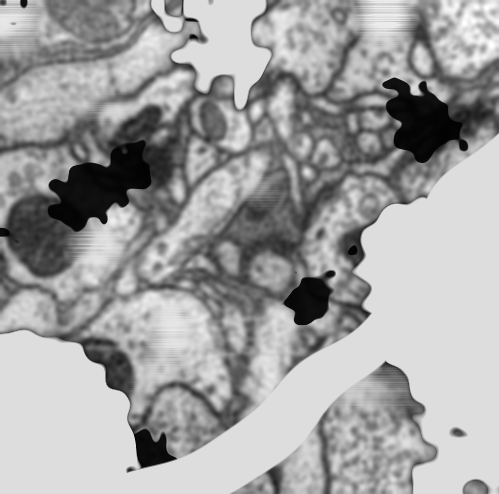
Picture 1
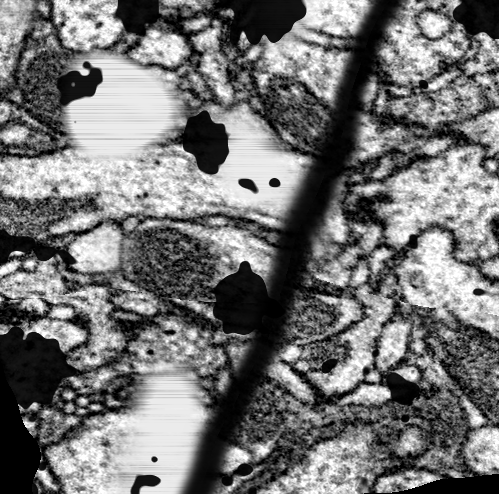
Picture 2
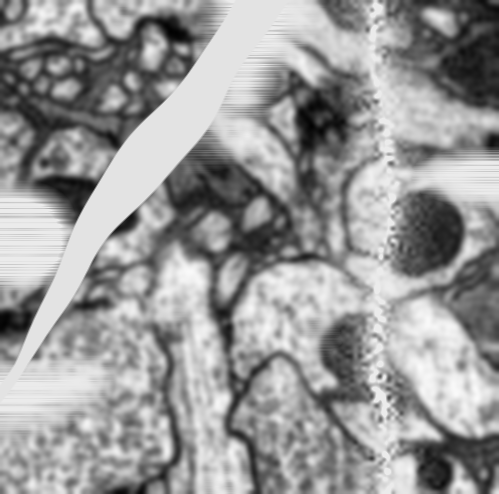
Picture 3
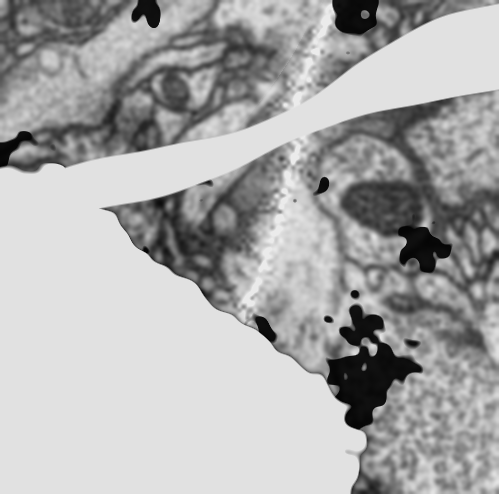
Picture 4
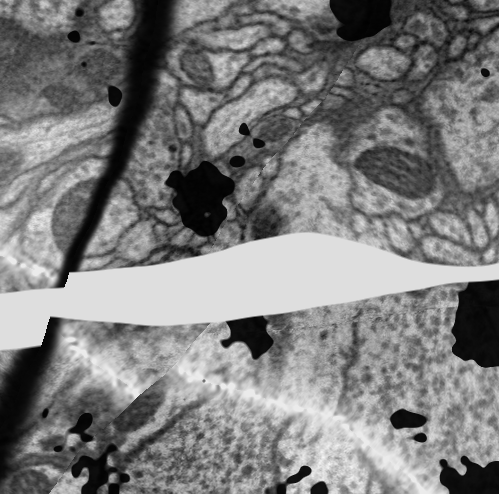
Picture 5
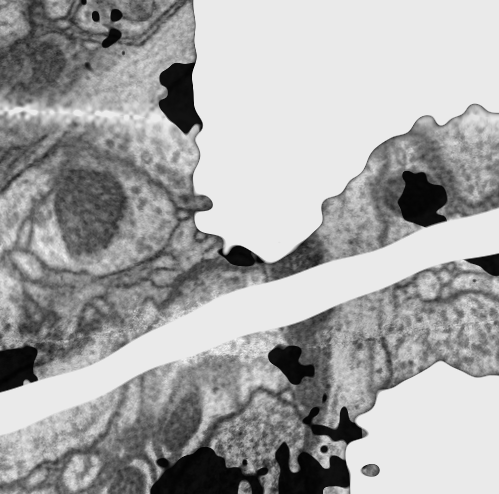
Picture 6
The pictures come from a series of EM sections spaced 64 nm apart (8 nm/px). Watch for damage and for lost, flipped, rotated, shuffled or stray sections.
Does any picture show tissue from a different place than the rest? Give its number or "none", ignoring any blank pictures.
2

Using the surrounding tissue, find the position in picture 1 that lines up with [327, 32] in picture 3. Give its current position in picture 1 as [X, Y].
[140, 56]

